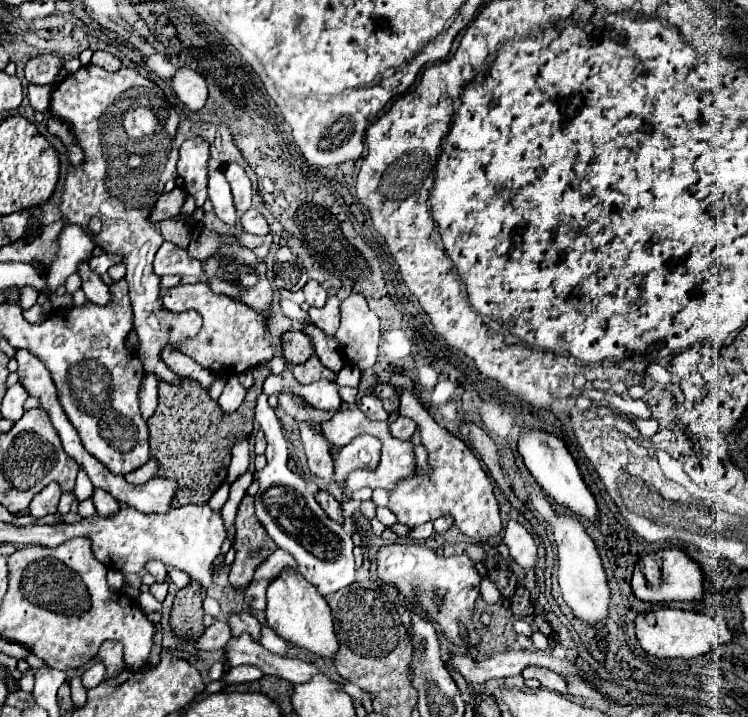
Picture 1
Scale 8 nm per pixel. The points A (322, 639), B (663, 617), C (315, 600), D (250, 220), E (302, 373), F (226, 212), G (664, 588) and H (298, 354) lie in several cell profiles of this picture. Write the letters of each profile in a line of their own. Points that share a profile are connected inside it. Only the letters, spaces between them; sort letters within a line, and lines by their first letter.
A C
B
D
E
F
G
H

